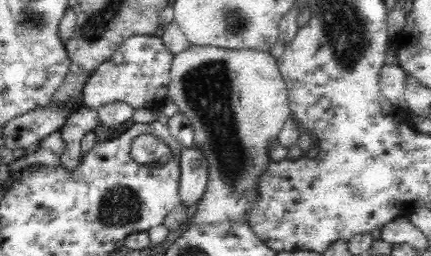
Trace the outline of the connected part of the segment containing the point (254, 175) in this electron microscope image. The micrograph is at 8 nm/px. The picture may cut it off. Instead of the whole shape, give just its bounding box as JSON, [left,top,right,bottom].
[166,45,291,227]

